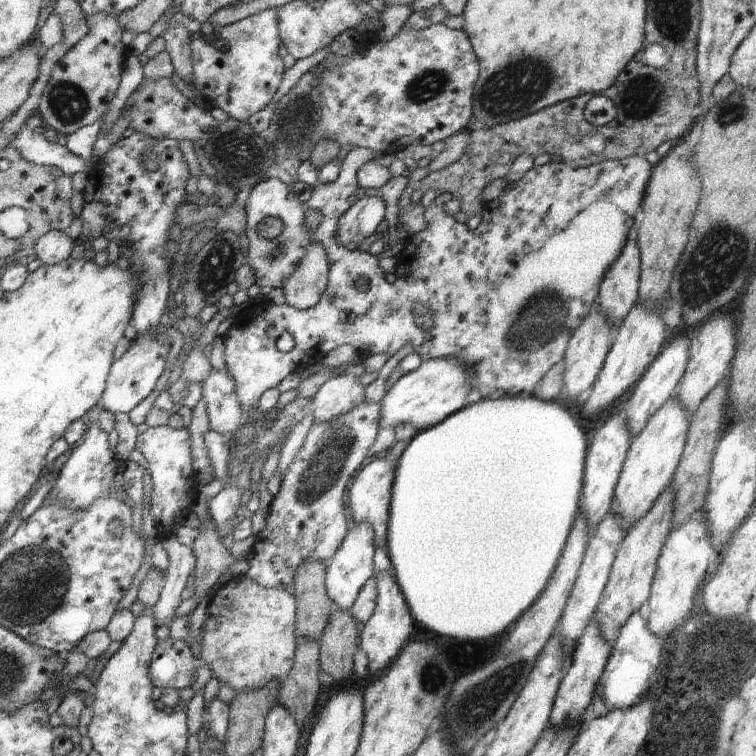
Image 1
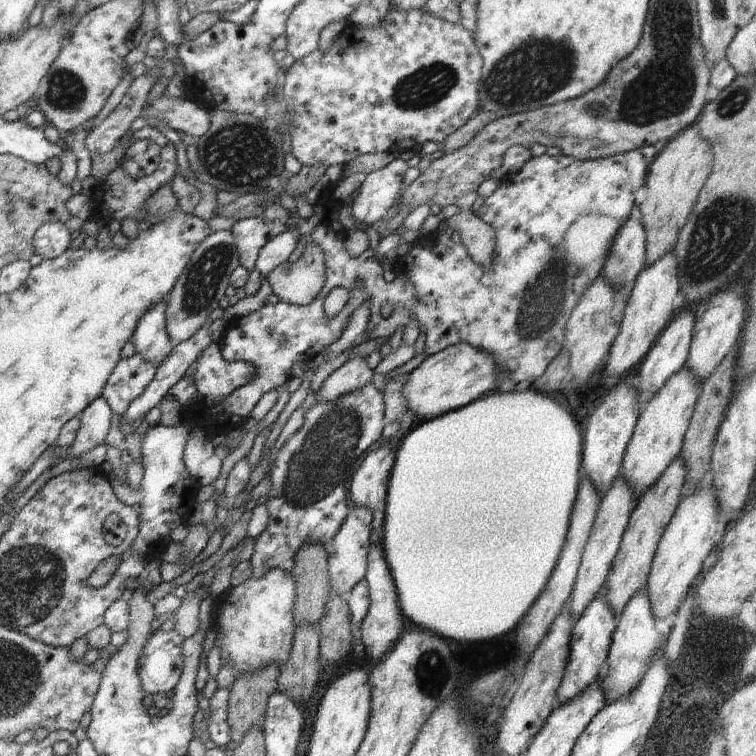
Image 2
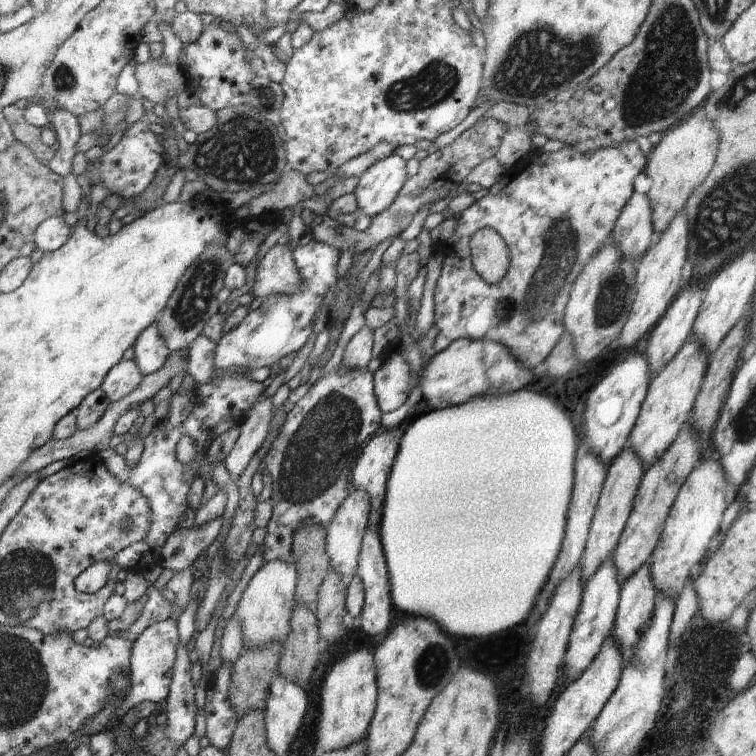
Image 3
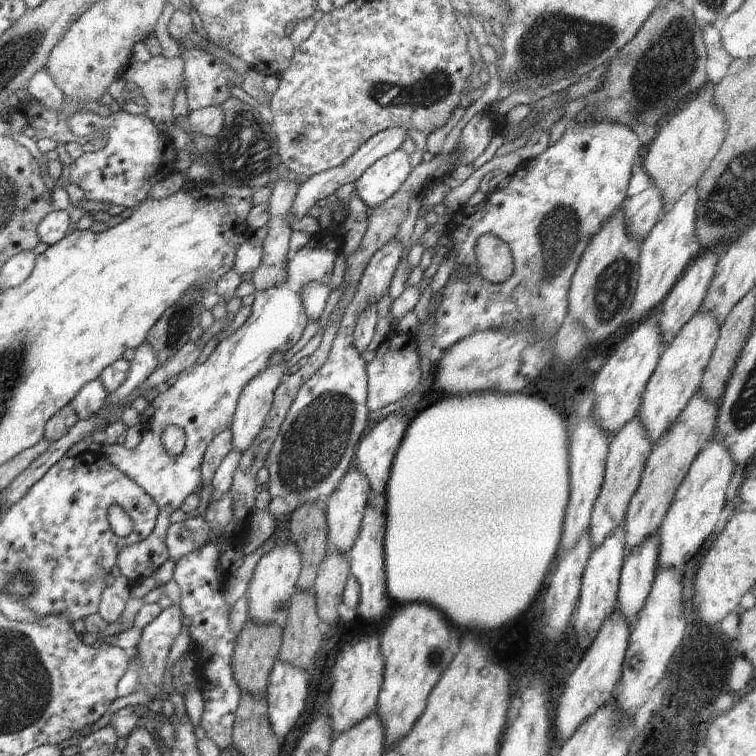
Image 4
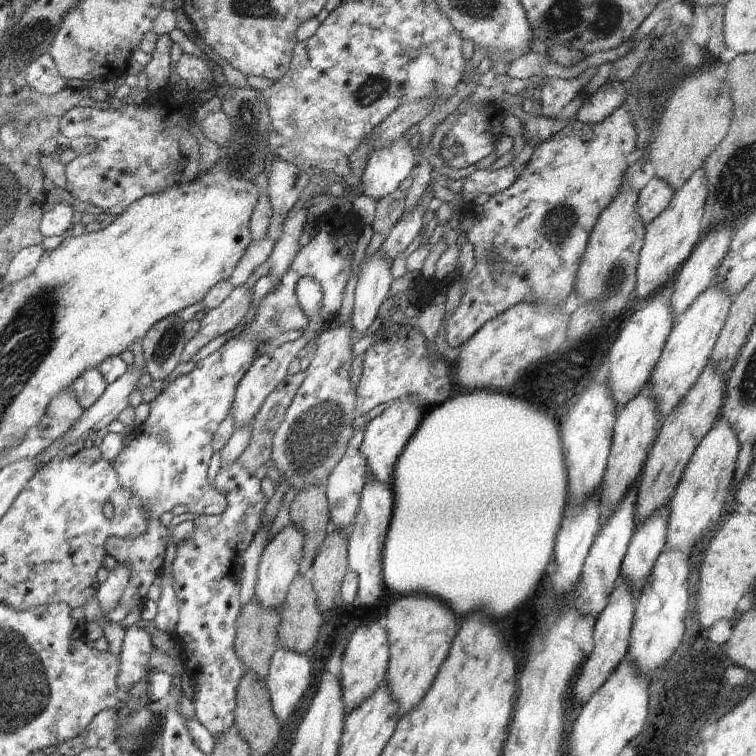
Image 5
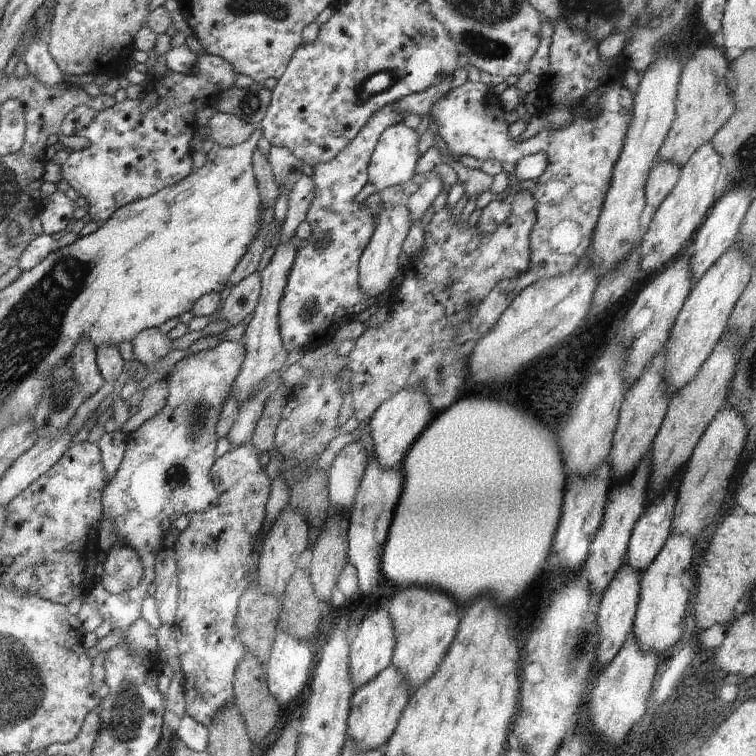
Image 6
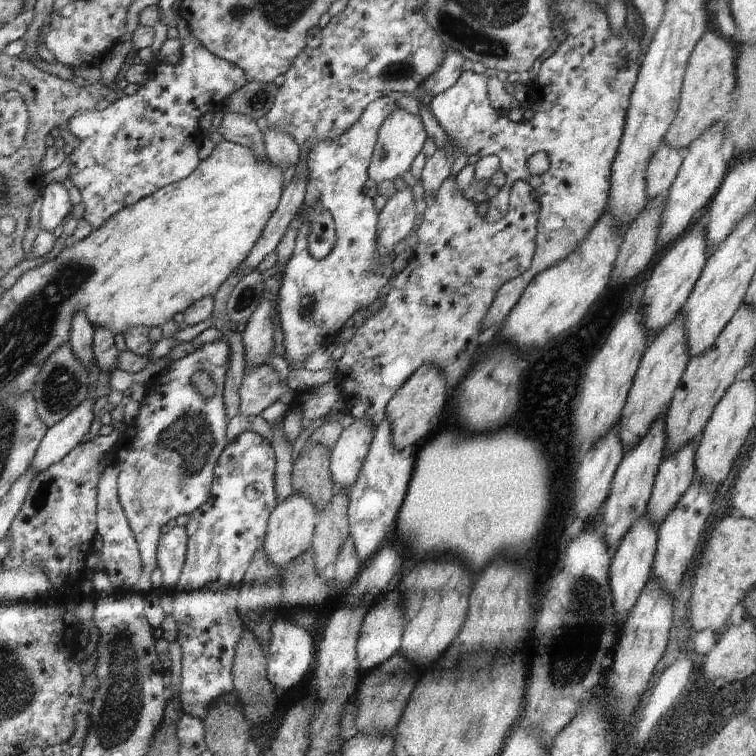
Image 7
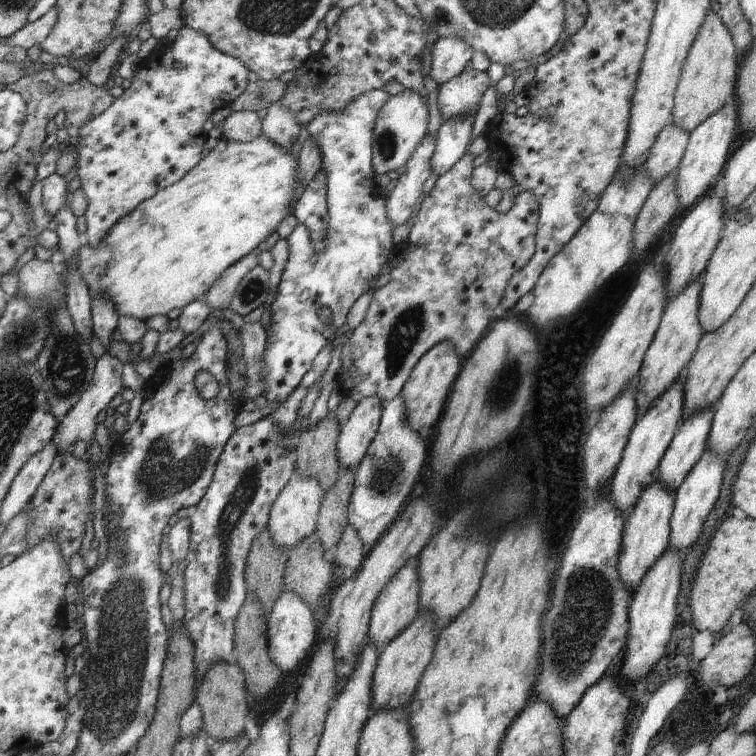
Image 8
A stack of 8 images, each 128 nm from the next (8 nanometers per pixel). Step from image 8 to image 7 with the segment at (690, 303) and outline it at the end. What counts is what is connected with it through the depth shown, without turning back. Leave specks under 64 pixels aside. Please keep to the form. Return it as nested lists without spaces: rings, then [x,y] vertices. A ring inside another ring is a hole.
[[[680,316],[648,342],[635,372],[621,417],[616,424],[625,453],[633,449],[653,423],[666,414],[690,358],[692,357],[687,351],[687,336]]]

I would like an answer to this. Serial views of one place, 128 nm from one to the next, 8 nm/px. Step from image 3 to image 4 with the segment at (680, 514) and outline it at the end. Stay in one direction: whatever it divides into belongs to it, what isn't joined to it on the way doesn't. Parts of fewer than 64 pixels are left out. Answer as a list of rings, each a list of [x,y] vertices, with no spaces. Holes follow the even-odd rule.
[[[712,439],[710,444],[699,452],[676,490],[658,530],[661,542],[657,558],[658,568],[674,569],[684,576],[686,564],[700,552],[702,544],[713,534],[714,526],[718,524],[718,516],[726,504],[726,490],[735,466],[730,453],[721,442]]]

